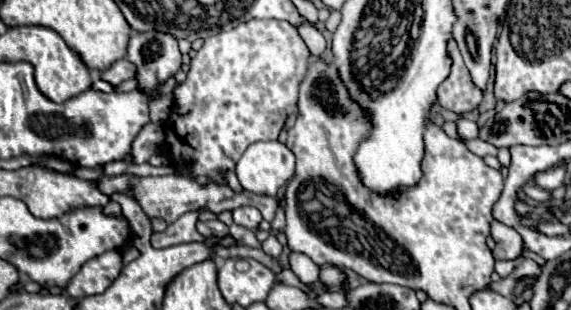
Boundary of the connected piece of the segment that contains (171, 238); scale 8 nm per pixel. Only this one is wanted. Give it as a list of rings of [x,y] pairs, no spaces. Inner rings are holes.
[[[199,209],[199,211],[193,211],[193,213],[185,213],[181,215],[175,223],[171,223],[165,231],[161,233],[153,233],[151,235],[151,245],[155,249],[163,249],[163,247],[171,247],[171,245],[177,245],[177,243],[205,243],[207,239],[195,229],[195,223],[197,223],[197,215],[201,215],[205,209]]]

